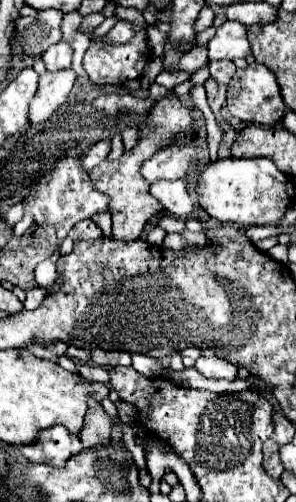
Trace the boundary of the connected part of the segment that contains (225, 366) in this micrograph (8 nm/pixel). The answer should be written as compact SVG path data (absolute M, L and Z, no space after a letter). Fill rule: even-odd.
M202 356L202 358L196 360L194 366L206 378L228 378L228 380L234 380L236 378L236 370L238 370L238 366L228 364L226 360L218 358L218 356L212 356L212 358Z

